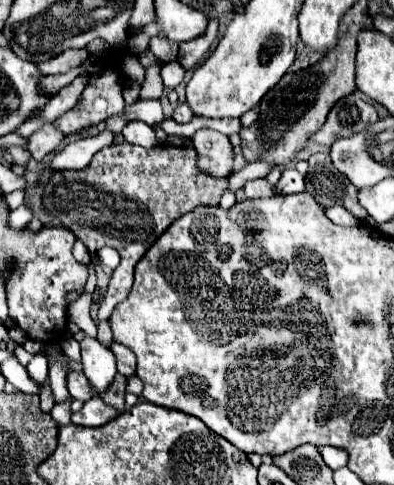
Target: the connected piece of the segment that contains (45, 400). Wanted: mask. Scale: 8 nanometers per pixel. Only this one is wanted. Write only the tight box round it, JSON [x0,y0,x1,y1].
[40,383,54,411]

